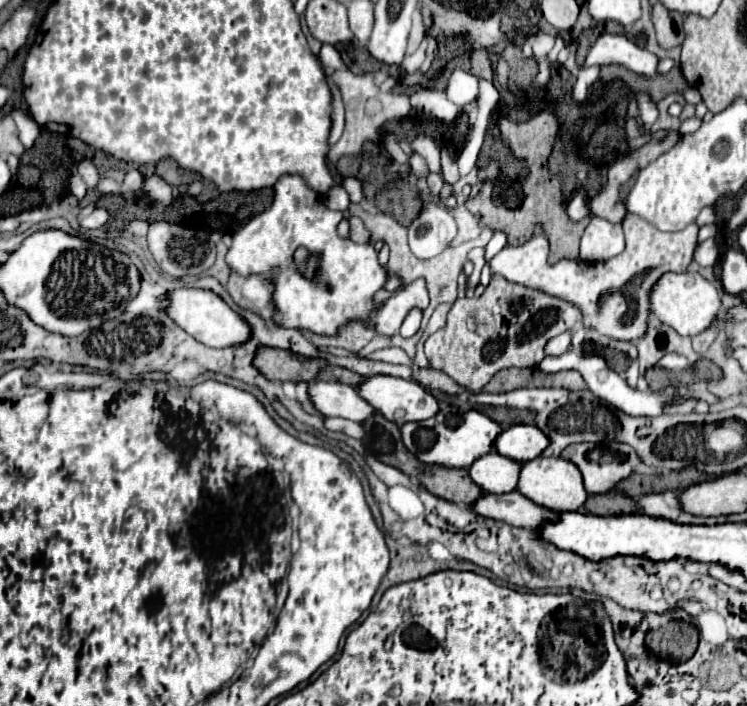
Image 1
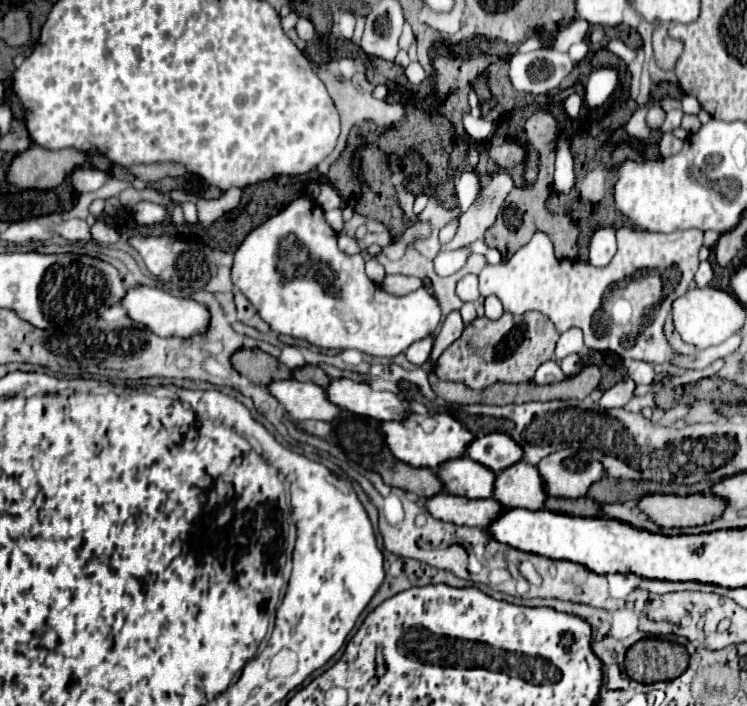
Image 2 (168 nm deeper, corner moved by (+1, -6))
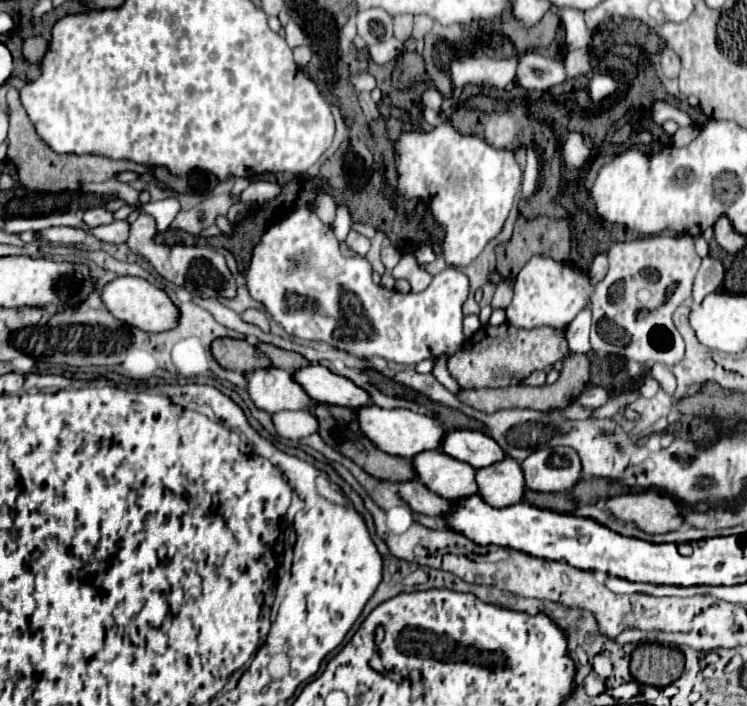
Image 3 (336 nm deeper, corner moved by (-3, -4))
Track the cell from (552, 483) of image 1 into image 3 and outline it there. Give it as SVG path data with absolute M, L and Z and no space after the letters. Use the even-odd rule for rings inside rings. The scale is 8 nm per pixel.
M506 457L500 463L476 469L478 495L492 507L508 507L520 503L524 495L524 475L520 463Z

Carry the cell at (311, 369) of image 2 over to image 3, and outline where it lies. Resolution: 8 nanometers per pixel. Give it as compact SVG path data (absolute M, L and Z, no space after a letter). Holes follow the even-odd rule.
M258 343L258 349L270 357L272 361L272 367L278 367L278 369L284 369L284 371L294 371L294 369L300 369L300 367L306 367L308 361L294 353L294 351L286 351L286 349L280 349L280 347L274 347L270 343Z

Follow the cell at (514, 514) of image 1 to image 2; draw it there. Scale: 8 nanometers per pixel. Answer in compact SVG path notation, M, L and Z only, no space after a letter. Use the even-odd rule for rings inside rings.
M442 491L426 499L426 509L440 521L488 529L488 521L492 521L492 517L496 517L496 513L504 509L504 505L500 505L500 501L492 497L472 501L468 497L456 497Z

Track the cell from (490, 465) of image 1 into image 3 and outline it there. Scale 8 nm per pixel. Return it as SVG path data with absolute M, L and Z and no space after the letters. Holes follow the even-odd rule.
M422 451L410 459L414 475L436 495L456 501L478 493L474 475L476 469L468 463L460 463L440 451Z

